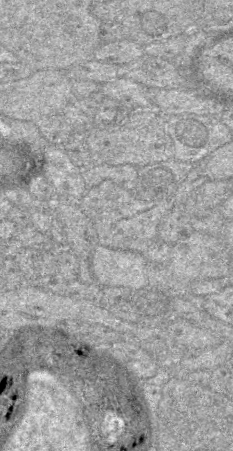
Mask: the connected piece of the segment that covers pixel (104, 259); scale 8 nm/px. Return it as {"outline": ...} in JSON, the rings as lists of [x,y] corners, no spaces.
{"outline":[[[97,244],[90,256],[93,274],[100,286],[129,287],[136,291],[148,285],[148,260],[144,254]]]}

